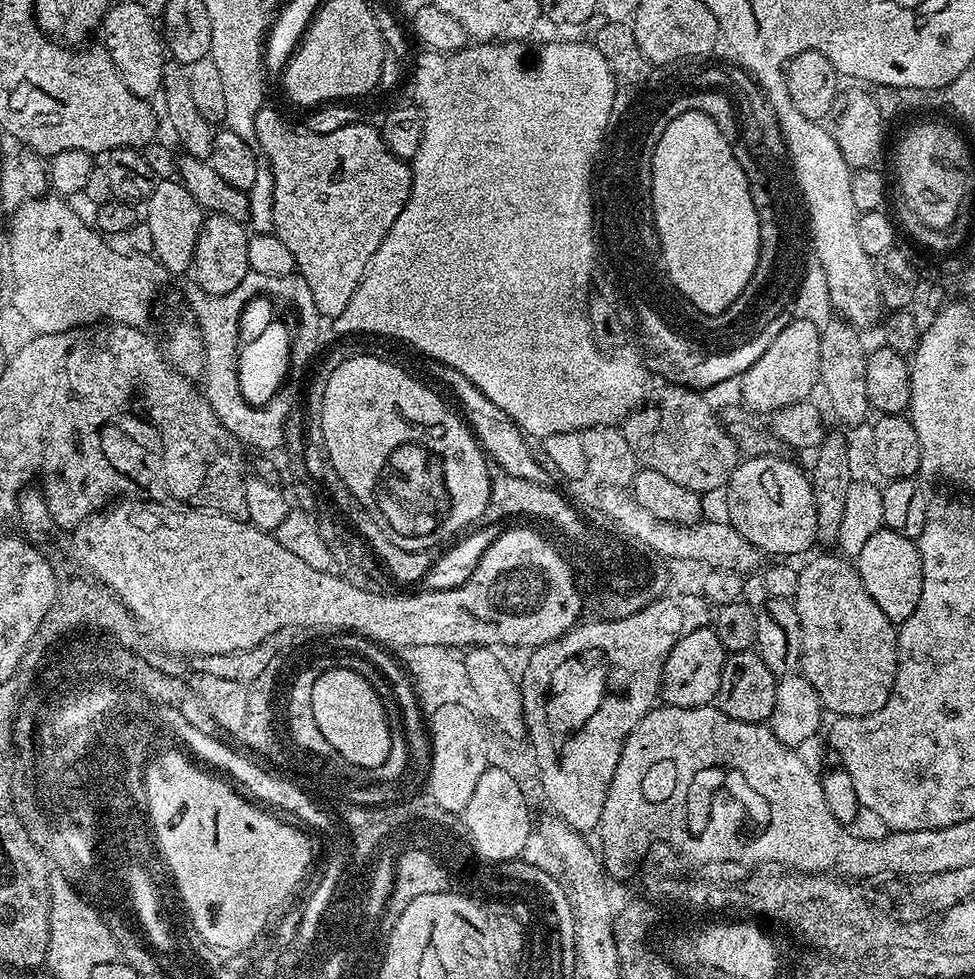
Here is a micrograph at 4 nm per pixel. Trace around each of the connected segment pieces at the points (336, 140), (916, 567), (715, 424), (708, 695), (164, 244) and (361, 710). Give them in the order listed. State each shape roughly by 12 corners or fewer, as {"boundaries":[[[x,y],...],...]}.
{"boundaries":[[[258,110],[272,232],[310,304],[350,306],[410,198],[375,123]],[[882,527],[855,556],[862,586],[903,624],[922,598],[917,541]],[[659,384],[620,428],[637,463],[701,494],[737,444],[703,393]],[[715,627],[679,640],[660,679],[665,705],[711,705],[726,653]],[[176,178],[157,179],[142,216],[168,274],[192,266],[206,215]],[[354,670],[313,683],[315,731],[355,766],[385,762],[378,694]]]}

